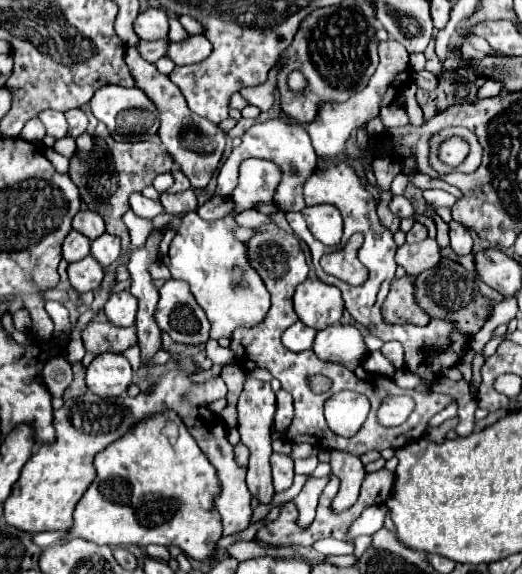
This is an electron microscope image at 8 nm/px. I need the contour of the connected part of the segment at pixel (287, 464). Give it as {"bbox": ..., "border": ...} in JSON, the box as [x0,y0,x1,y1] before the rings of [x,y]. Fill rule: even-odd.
{"bbox":[271,454,293,492],"border":[[[283,454],[271,456],[271,468],[273,468],[273,486],[275,492],[283,492],[291,488],[293,484],[293,460]]]}

